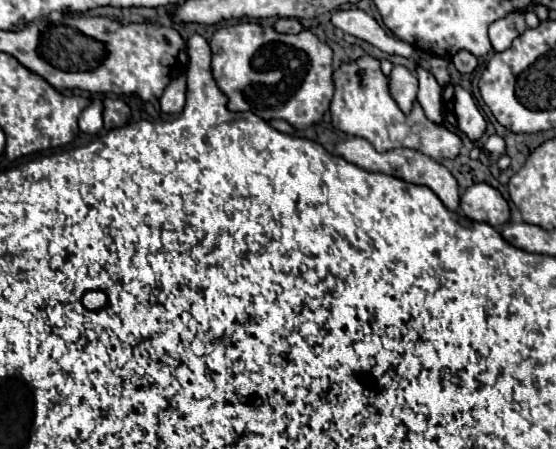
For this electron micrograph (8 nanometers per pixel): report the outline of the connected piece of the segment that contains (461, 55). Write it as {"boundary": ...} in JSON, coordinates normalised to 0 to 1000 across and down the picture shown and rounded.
{"boundary":[[[827,111],[827,116],[813,129],[813,143],[820,147],[820,156],[824,156],[827,165],[845,165],[845,160],[856,151],[860,134],[856,134],[853,120],[845,120],[845,116],[838,116],[838,111]]]}

